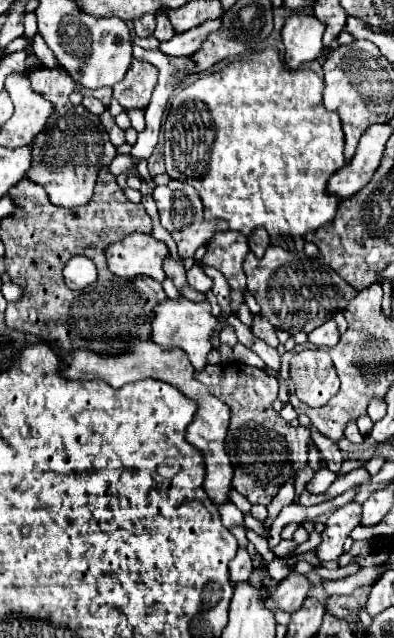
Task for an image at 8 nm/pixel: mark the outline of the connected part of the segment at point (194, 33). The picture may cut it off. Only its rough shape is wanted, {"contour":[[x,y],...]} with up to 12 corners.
{"contour":[[221,18],[203,22],[161,42],[169,56],[195,54],[205,38],[221,28]]}

